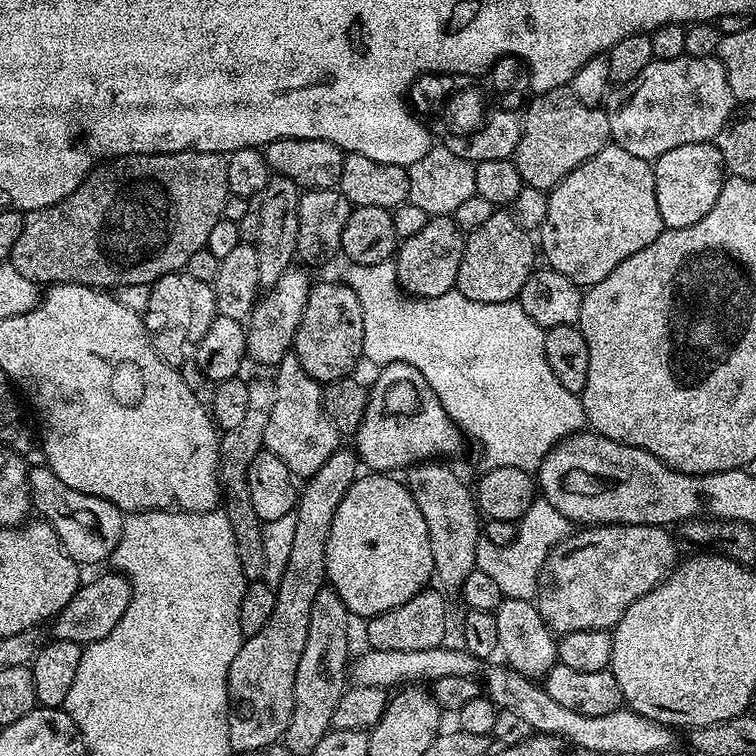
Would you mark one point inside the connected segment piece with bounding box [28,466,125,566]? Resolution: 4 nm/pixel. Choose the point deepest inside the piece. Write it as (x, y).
(89, 528)

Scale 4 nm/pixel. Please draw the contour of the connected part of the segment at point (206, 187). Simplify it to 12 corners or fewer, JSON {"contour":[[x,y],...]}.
{"contour":[[227,155],[101,162],[23,213],[38,286],[115,290],[187,269]]}

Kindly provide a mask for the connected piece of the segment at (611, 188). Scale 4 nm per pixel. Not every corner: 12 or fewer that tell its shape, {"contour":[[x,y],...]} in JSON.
{"contour":[[609,142],[548,192],[538,248],[578,286],[665,229],[656,170]]}

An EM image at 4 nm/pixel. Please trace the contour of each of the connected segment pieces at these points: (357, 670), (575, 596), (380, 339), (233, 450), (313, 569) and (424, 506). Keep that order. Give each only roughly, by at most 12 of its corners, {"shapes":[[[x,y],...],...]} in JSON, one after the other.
{"shapes":[[[463,647],[365,651],[356,684],[392,690],[447,676],[475,677]],[[658,524],[581,527],[548,556],[553,633],[615,628],[664,583]],[[352,264],[363,359],[406,362],[485,469],[585,427],[516,300]],[[248,380],[248,409],[219,437],[222,511],[245,581],[263,581],[264,524],[250,462],[264,448],[275,383]],[[337,448],[299,489],[265,625],[228,671],[233,753],[283,737],[326,538],[362,465]],[[438,460],[406,483],[426,520],[435,579],[456,592],[476,570],[480,512]]]}

